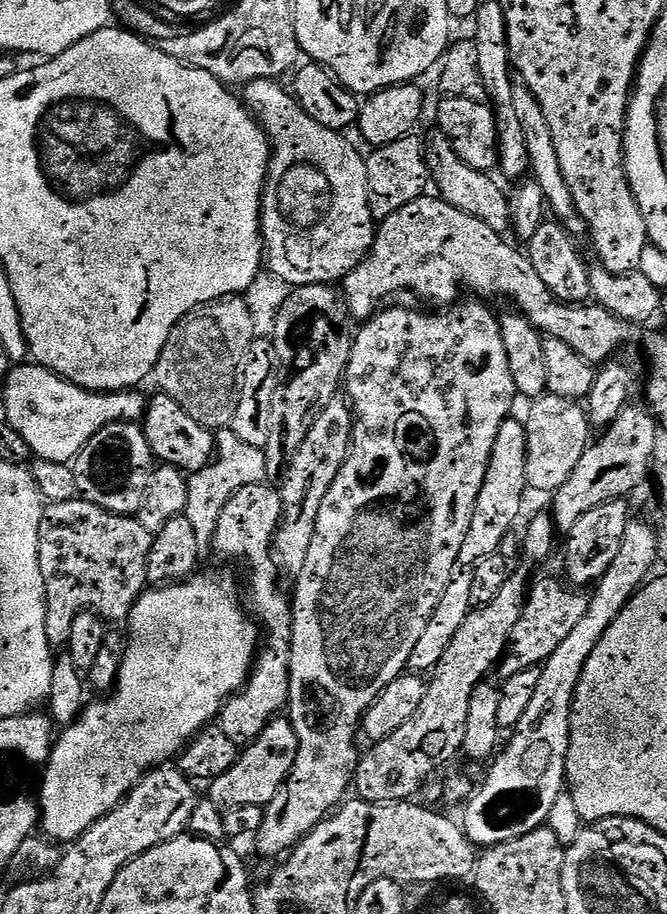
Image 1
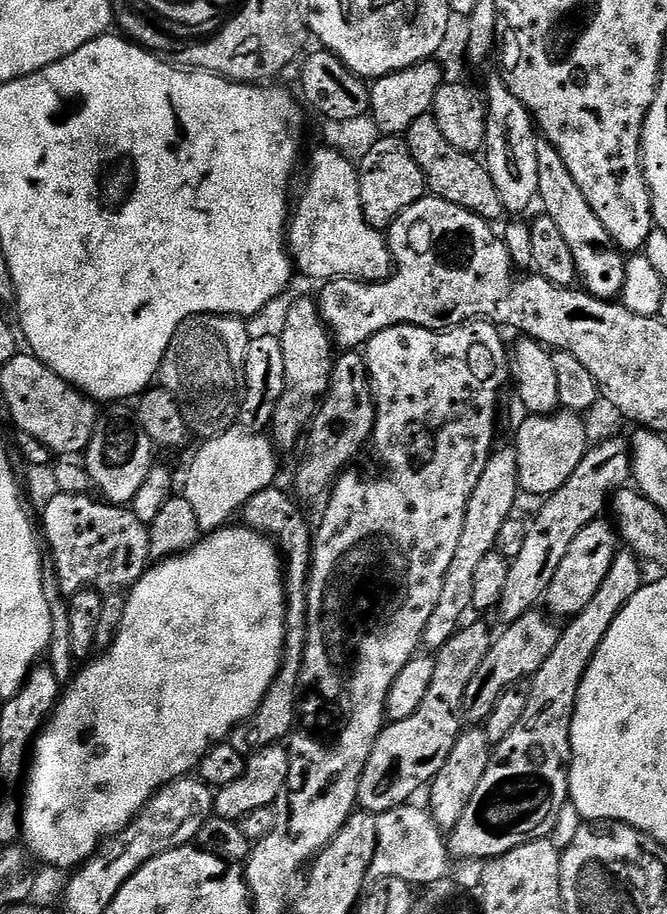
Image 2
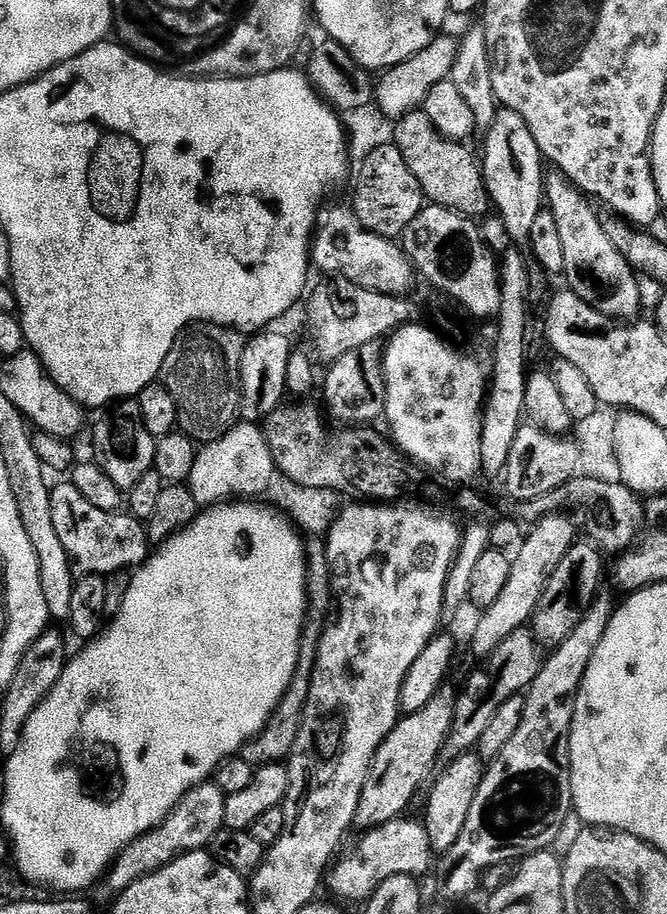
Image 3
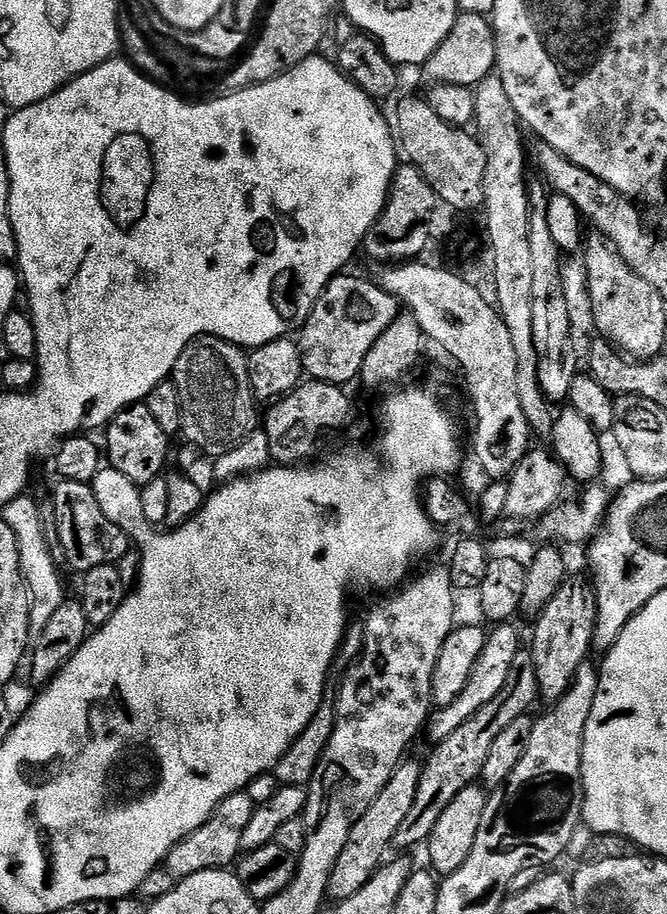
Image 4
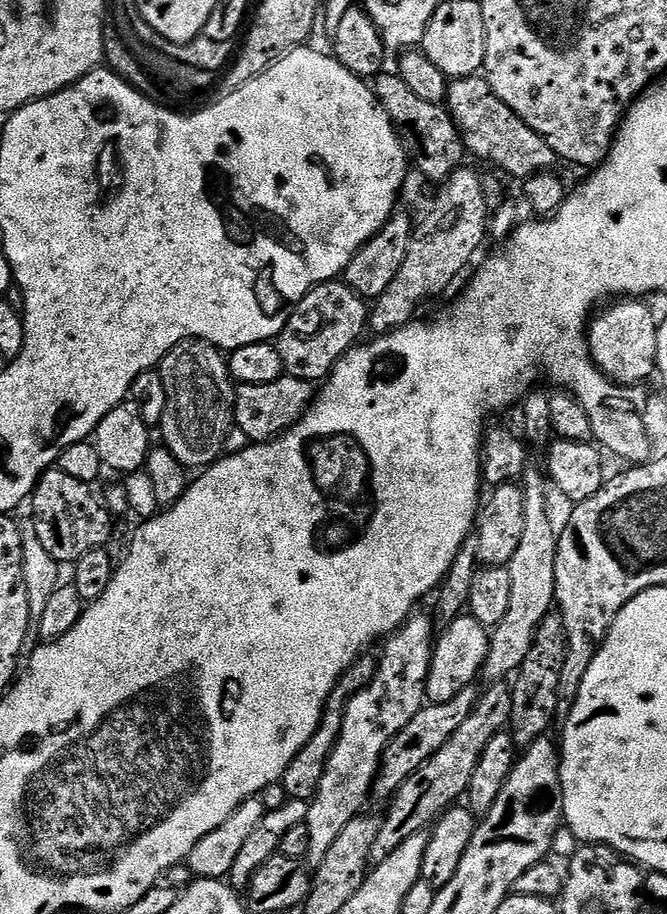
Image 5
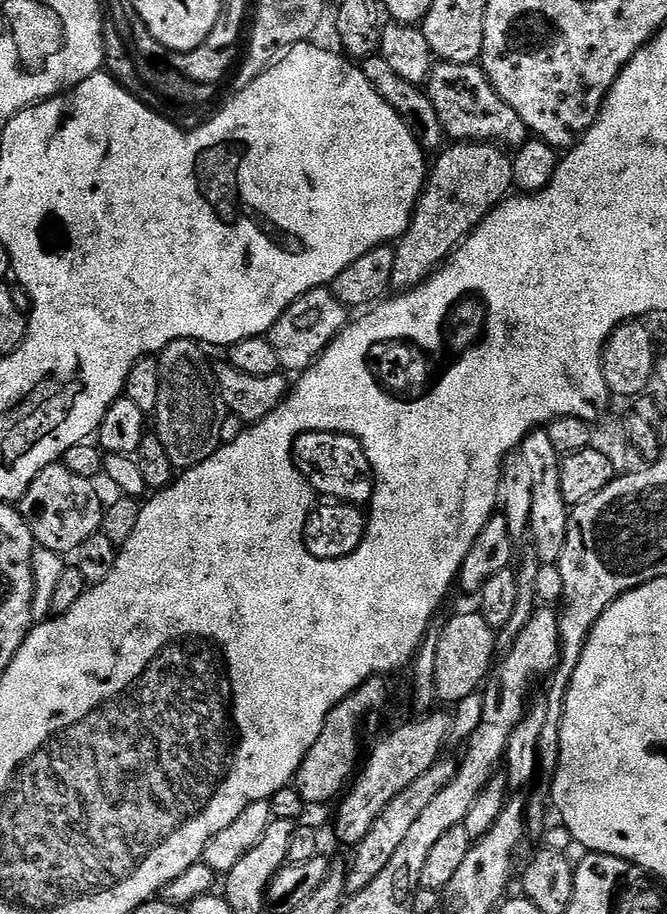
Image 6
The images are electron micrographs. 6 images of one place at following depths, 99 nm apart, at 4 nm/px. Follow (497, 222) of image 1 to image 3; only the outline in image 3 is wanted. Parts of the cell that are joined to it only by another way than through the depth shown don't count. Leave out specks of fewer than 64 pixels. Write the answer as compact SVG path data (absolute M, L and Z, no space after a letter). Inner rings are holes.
M423 110L407 112L395 121L394 143L401 151L406 166L418 180L425 201L431 202L438 208L449 208L460 216L481 218L490 212L488 191L485 188L482 164L479 159L472 157L467 143L446 138L426 118Z

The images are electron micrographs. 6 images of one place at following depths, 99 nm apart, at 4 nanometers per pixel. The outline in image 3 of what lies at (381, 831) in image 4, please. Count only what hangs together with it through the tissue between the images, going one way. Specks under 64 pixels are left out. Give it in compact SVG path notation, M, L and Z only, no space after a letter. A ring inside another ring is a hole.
M441 690L424 703L423 708L409 711L397 720L394 730L382 742L372 763L366 786L362 786L362 798L358 798L355 827L371 830L381 824L403 817L408 803L416 796L416 791L424 784L424 779L432 766L441 757L444 744L452 729L452 719L456 713L457 693Z

